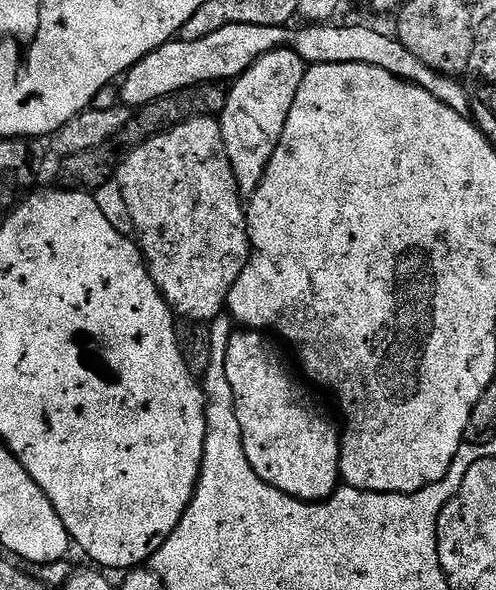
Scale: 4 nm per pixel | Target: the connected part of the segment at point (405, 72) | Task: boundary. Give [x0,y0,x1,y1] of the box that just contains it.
[120,22,470,116]

